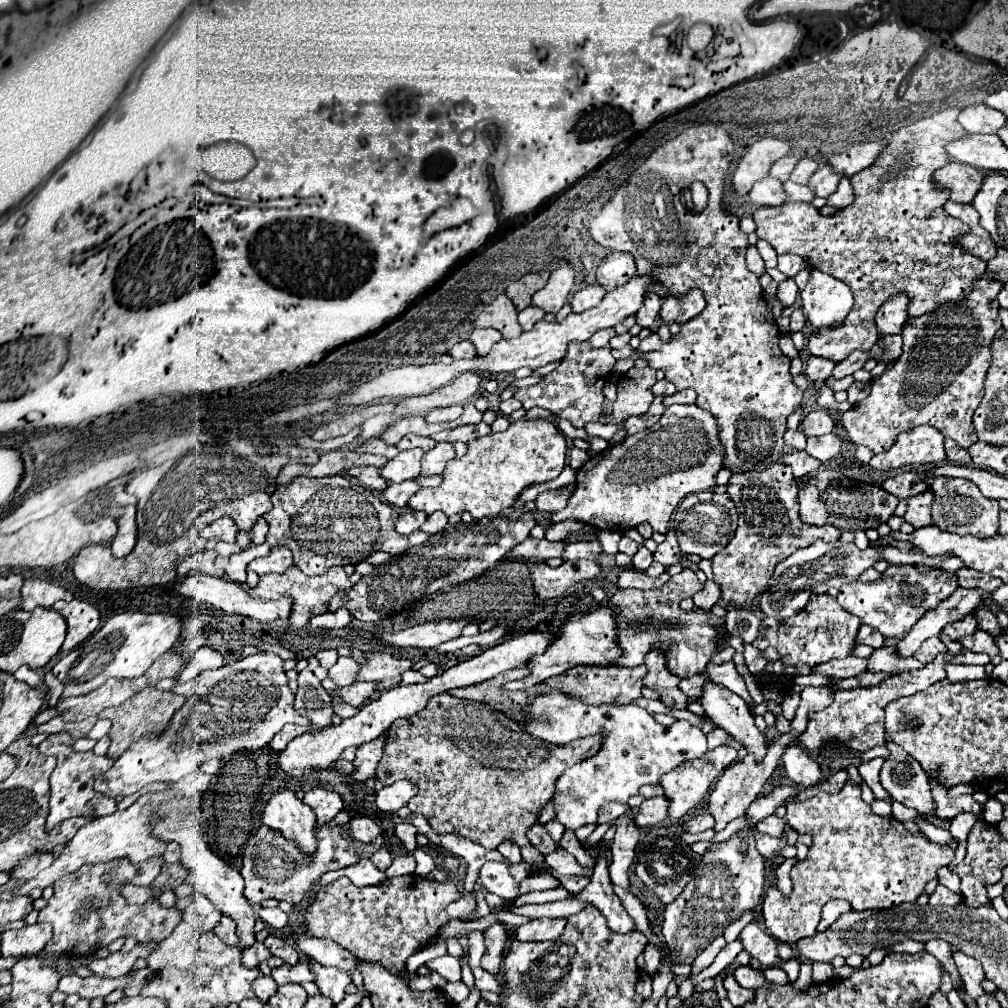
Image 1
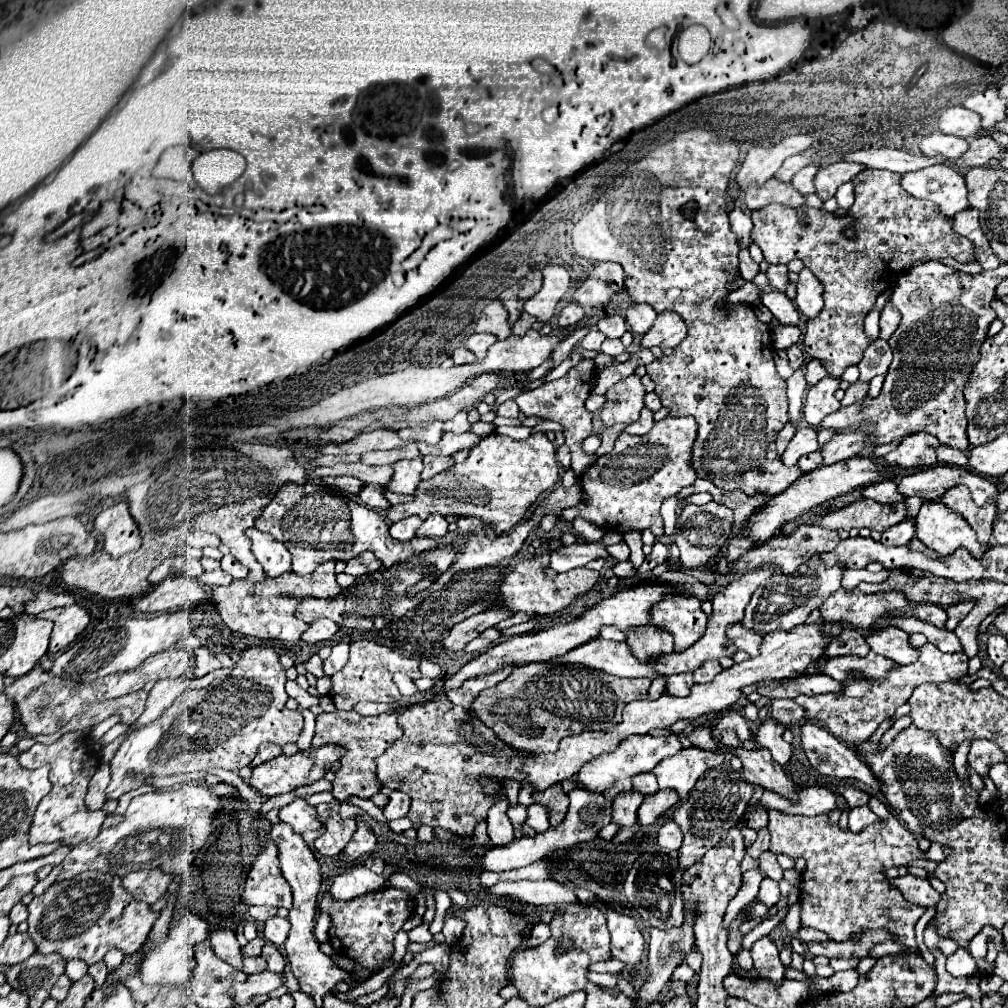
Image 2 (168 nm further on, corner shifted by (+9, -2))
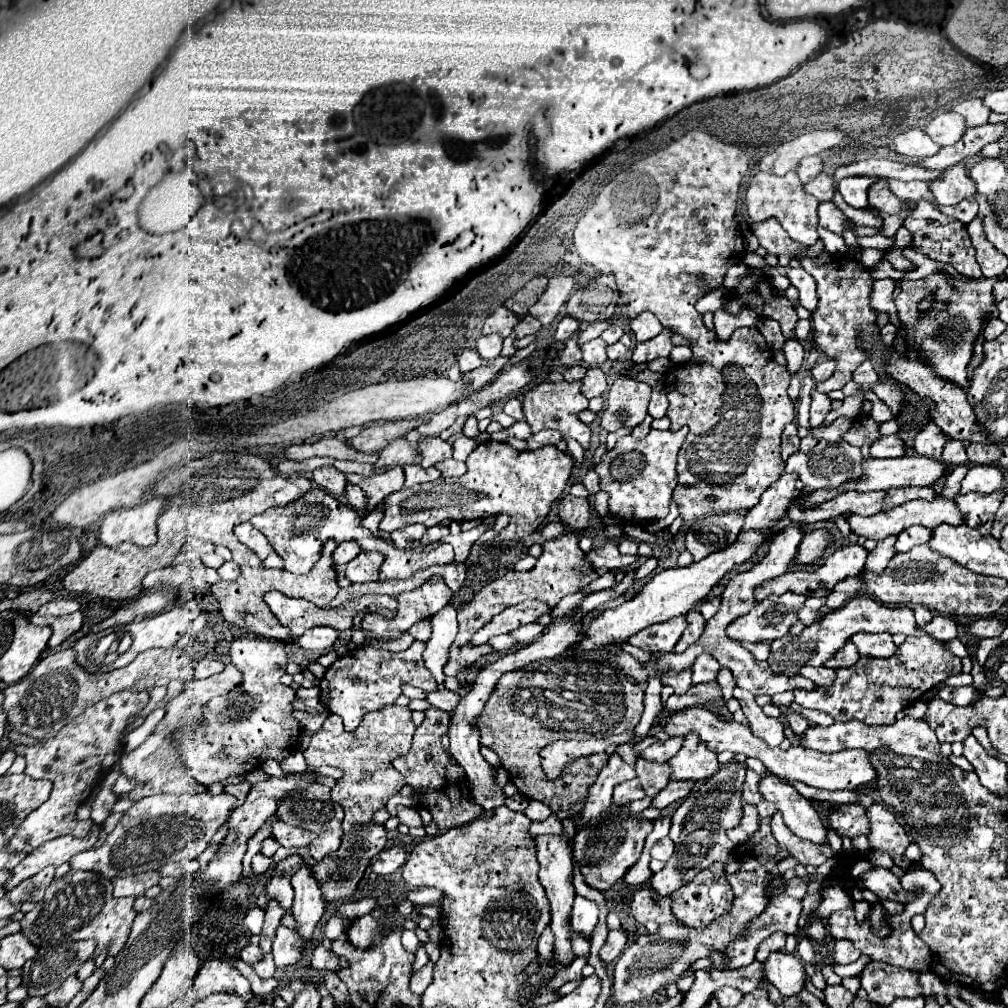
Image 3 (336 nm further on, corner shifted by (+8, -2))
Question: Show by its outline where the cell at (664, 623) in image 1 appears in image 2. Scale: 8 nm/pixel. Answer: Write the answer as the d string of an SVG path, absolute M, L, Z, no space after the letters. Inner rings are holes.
M668 595L650 611L650 623L668 629L674 635L674 651L680 653L704 635L706 615L700 609L700 599Z

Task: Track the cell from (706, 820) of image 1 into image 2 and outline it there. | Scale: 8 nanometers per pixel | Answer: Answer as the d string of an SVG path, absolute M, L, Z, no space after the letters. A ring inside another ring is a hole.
M666 821L662 825L662 829L658 831L658 845L670 853L670 851L676 851L680 845L682 845L682 833L680 833L680 827L674 823L674 821Z

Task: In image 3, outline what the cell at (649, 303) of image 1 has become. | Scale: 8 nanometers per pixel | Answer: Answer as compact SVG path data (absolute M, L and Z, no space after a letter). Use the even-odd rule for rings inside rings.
M643 311L641 315L637 315L635 319L631 319L631 331L635 333L637 341L649 341L653 339L659 331L661 331L661 323L655 319L653 313Z

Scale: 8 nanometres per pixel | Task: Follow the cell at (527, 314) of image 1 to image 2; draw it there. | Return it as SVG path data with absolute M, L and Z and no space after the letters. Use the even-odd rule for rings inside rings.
M526 311L522 313L522 317L516 321L516 325L514 325L514 329L512 329L512 333L514 335L524 335L532 325L536 323L536 317L532 317L532 315L528 315Z

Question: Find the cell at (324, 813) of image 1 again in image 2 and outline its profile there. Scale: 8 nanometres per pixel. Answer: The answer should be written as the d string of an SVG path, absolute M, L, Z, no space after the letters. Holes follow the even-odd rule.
M294 799L290 805L282 807L278 813L280 821L290 825L296 833L304 833L310 829L320 829L320 821L316 819L316 811L306 799Z

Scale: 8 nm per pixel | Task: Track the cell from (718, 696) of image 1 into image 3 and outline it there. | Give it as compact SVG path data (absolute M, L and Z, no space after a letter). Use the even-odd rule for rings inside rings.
M777 775L761 777L763 779L759 781L759 791L761 795L765 795L767 801L773 801L777 805L777 811L783 815L785 825L801 839L823 843L827 829L821 823L821 817L811 805L811 801L805 799L791 783L783 781Z

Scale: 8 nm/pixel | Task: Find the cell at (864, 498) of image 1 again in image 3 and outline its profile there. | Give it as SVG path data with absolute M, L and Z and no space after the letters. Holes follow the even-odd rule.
M937 497L935 501L921 501L921 499L915 499L915 501L909 501L909 503L903 503L899 507L893 507L889 511L881 511L877 515L871 515L871 517L861 517L857 513L849 515L847 521L851 523L851 531L857 533L857 535L863 535L867 539L873 539L873 541L881 541L889 535L899 535L903 529L911 527L911 525L923 525L923 527L935 527L937 523L951 523L951 525L961 525L963 519L961 515L957 513L957 507L955 507L955 499L945 499L945 497Z

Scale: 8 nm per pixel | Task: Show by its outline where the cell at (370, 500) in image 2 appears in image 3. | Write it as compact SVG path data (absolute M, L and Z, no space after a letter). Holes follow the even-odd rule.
M349 483L345 497L347 497L347 503L349 503L353 509L365 513L365 509L367 509L367 495L361 491L361 487Z

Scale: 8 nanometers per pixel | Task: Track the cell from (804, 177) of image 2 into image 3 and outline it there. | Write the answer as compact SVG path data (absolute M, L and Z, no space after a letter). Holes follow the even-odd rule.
M819 173L813 181L809 181L805 185L805 191L811 193L813 197L817 197L819 201L829 201L833 197L833 183L831 177L827 173Z

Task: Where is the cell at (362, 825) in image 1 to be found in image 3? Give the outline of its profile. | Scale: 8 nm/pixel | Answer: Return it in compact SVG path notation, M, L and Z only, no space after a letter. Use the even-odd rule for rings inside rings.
M315 783L315 787L305 789L297 795L291 795L289 799L283 799L277 807L277 815L285 821L285 823L295 823L301 825L313 833L317 833L317 839L311 843L311 857L315 861L321 861L323 857L327 857L329 853L335 853L341 847L341 837L343 837L343 809L339 803L331 801L331 789Z

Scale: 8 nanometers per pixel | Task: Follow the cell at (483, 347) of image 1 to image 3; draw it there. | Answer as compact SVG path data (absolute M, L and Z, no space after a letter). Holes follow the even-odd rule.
M483 335L481 339L477 339L477 351L485 361L491 361L495 357L499 357L501 353L501 345L503 345L503 337L501 335Z

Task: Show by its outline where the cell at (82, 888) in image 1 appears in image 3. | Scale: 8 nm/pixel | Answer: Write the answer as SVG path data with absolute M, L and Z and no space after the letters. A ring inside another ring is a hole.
M71 869L61 879L55 879L45 891L43 901L39 901L35 909L21 919L21 927L23 927L21 933L25 933L25 937L35 947L51 947L65 941L93 939L97 947L91 959L95 959L101 951L107 951L107 957L115 957L125 947L131 925L137 917L133 909L133 901L135 901L133 897L125 897L125 899L113 897L111 879L99 873Z

